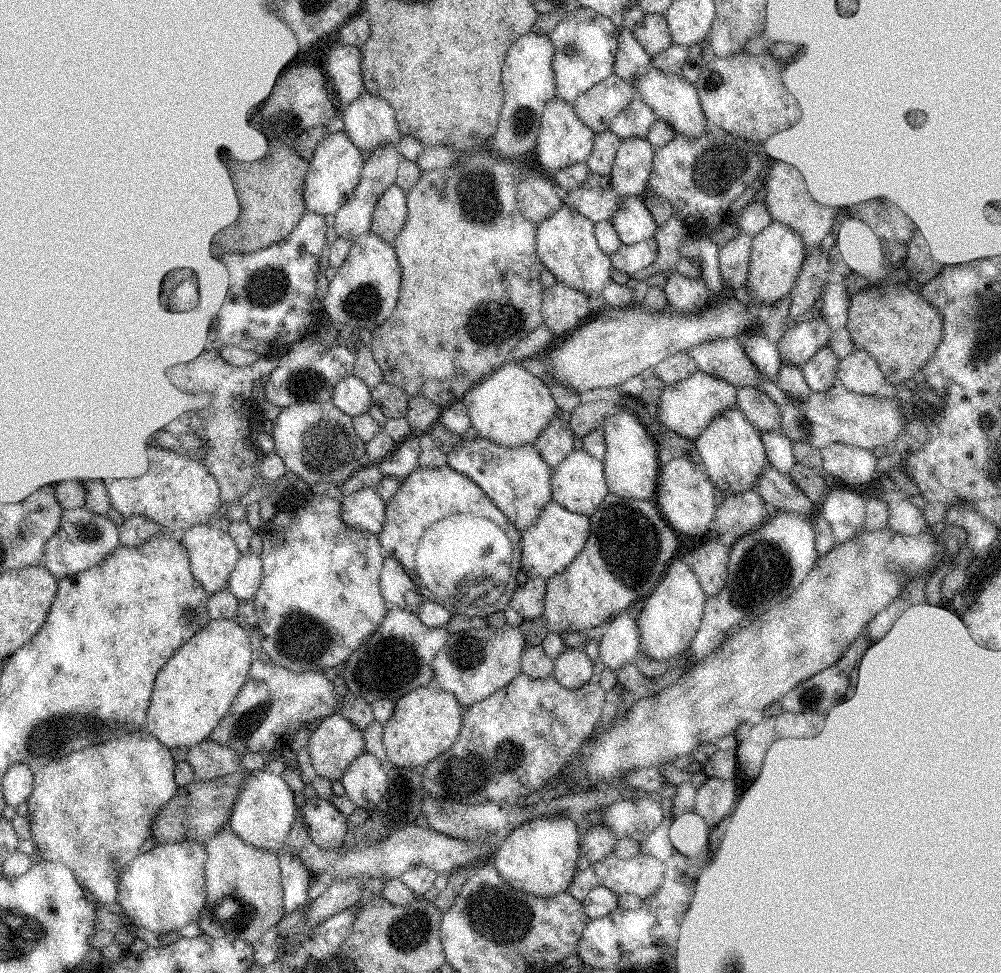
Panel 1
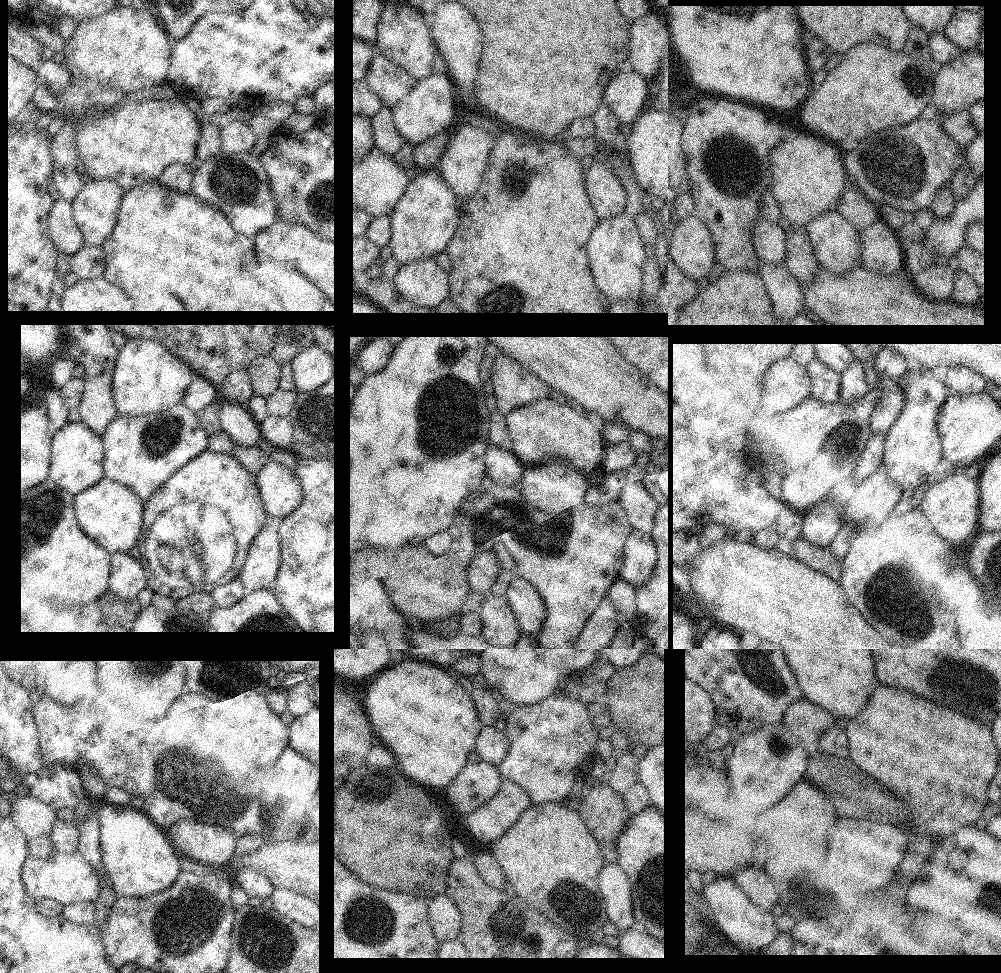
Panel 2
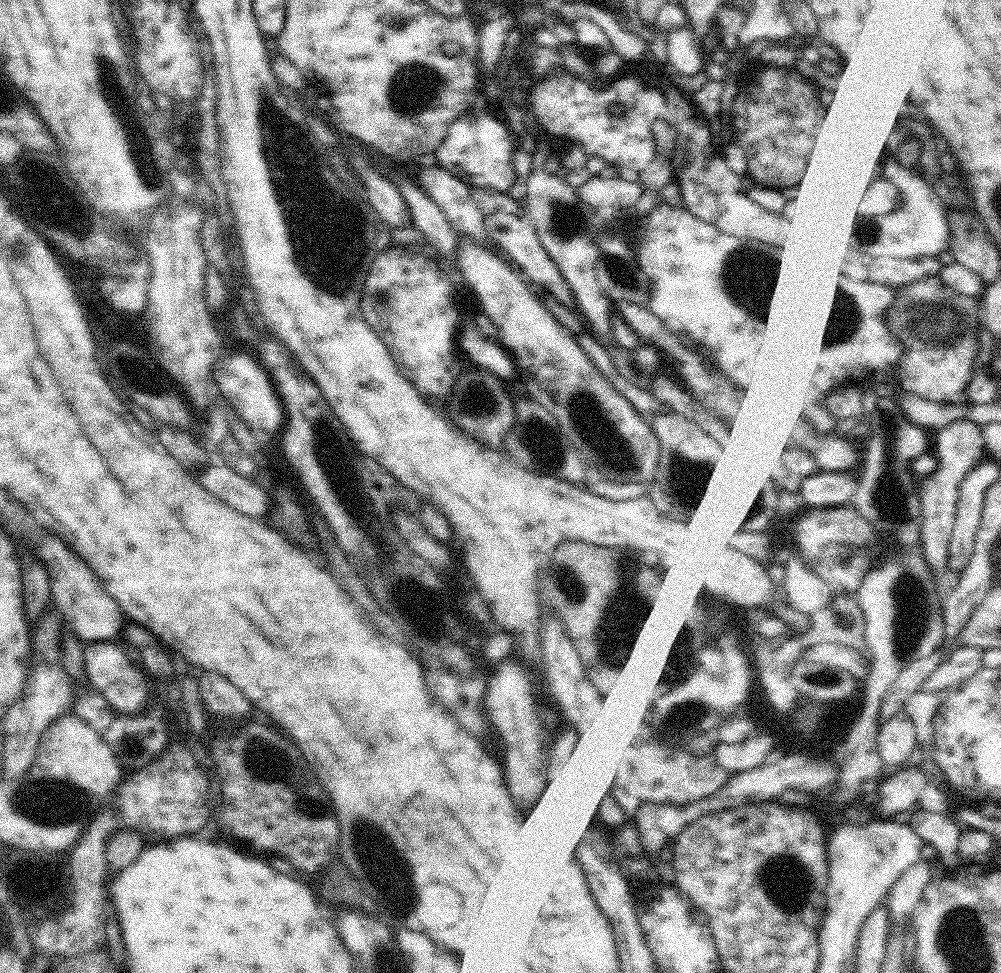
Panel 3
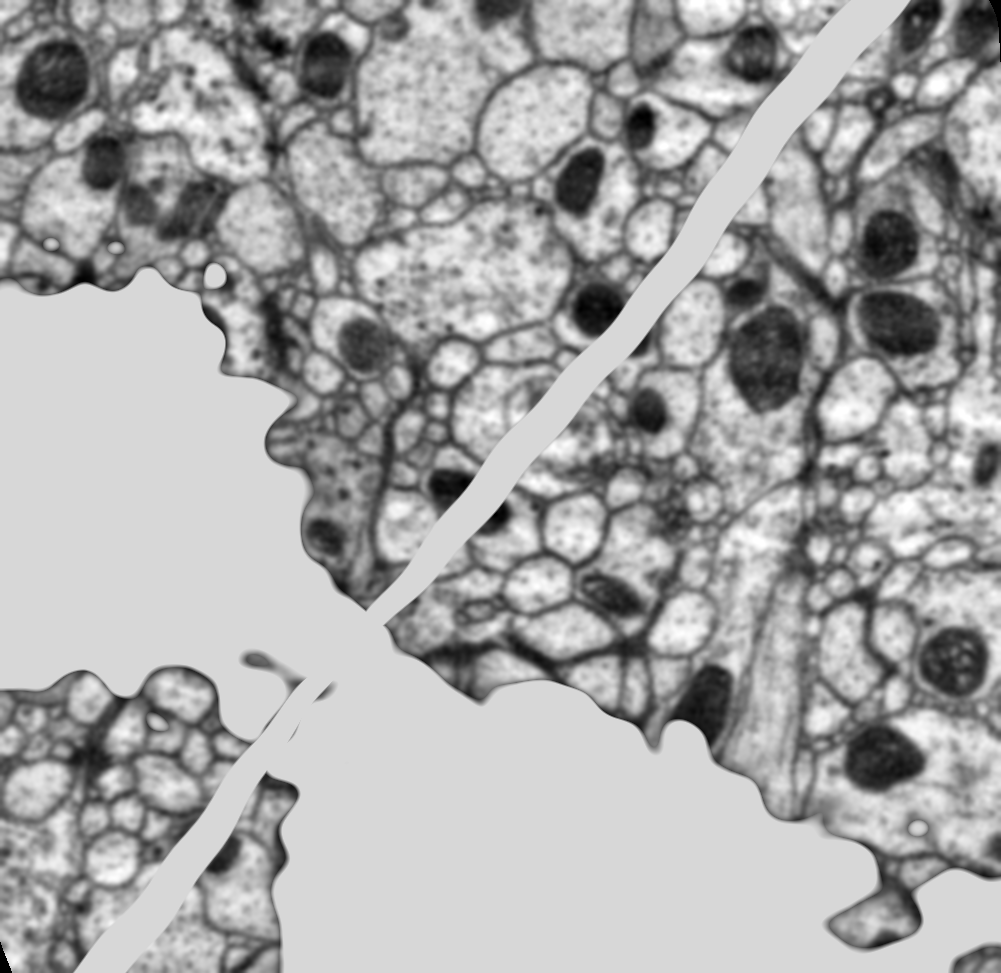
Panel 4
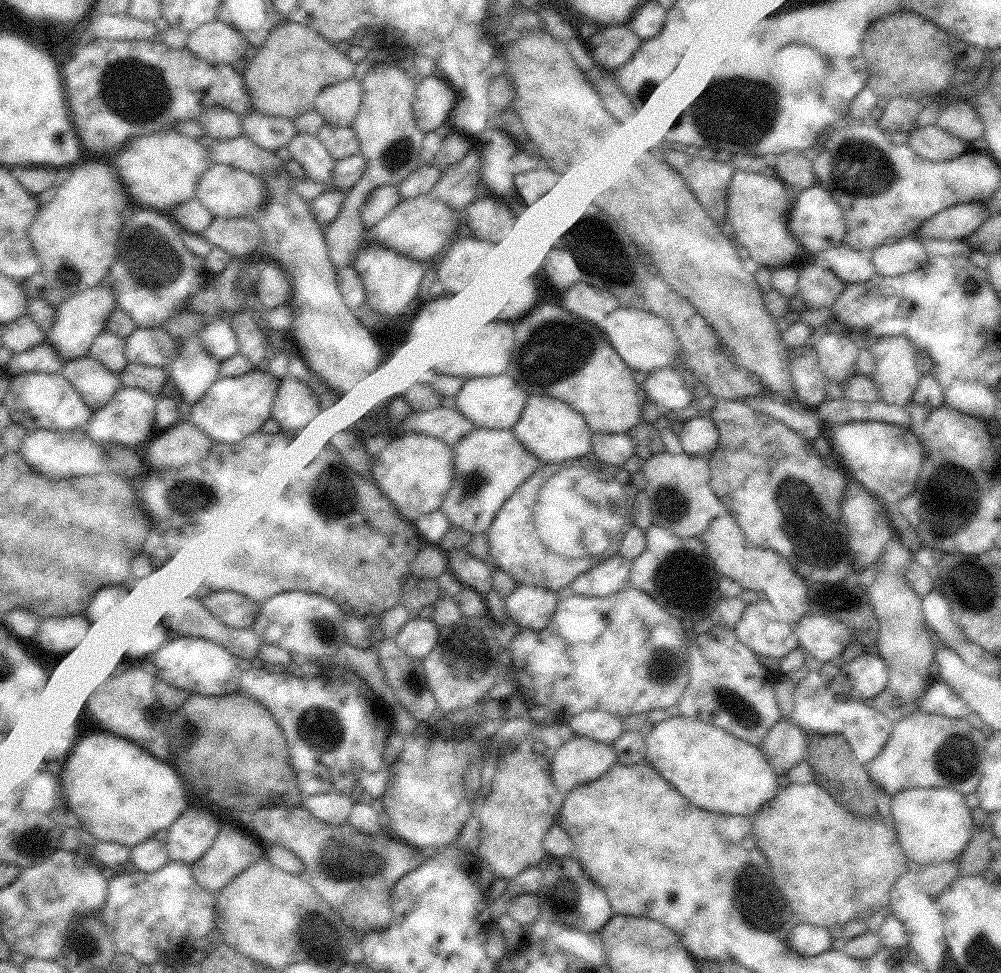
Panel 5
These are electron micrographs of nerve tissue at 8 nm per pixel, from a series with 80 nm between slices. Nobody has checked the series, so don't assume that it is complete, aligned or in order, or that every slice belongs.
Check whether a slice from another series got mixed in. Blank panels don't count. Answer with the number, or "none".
3

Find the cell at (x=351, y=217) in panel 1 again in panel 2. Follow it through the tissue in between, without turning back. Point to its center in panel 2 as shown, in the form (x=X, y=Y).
(x=611, y=144)

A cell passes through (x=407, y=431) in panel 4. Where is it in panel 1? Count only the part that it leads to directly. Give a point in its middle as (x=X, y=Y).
(x=404, y=460)

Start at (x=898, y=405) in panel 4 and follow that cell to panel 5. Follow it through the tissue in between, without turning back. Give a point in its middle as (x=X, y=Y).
(x=896, y=376)

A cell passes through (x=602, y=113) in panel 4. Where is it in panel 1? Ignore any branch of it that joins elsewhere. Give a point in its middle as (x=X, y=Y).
(x=210, y=760)

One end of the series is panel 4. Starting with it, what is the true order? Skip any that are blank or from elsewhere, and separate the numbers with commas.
4, 2, 5, 1

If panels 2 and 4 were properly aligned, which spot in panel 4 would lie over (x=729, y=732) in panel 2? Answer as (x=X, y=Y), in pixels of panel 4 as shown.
(x=655, y=177)

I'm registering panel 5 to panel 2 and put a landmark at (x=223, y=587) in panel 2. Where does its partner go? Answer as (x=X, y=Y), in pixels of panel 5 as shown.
(x=625, y=539)

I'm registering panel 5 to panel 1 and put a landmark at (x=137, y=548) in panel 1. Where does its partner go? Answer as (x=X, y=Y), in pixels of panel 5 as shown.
(x=581, y=839)

